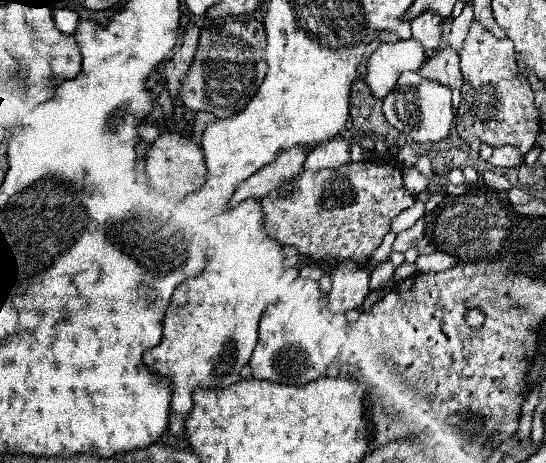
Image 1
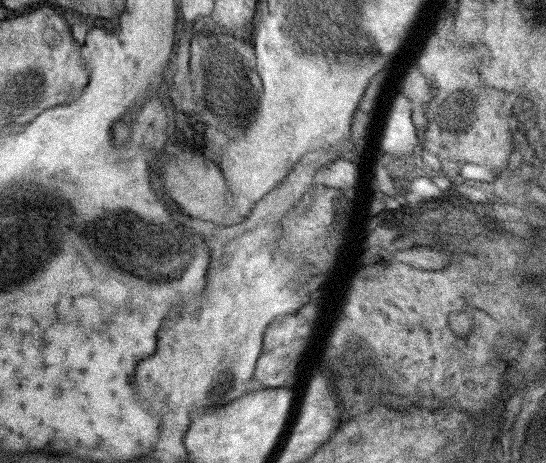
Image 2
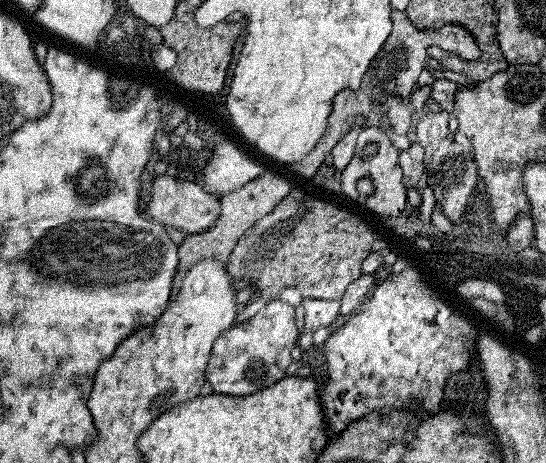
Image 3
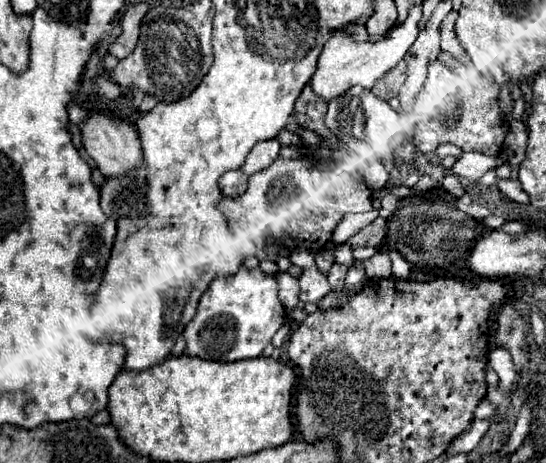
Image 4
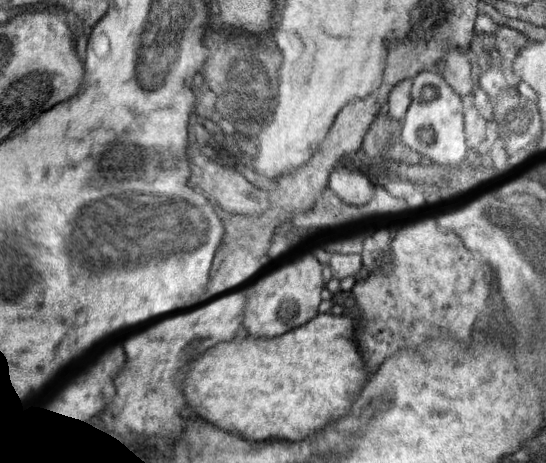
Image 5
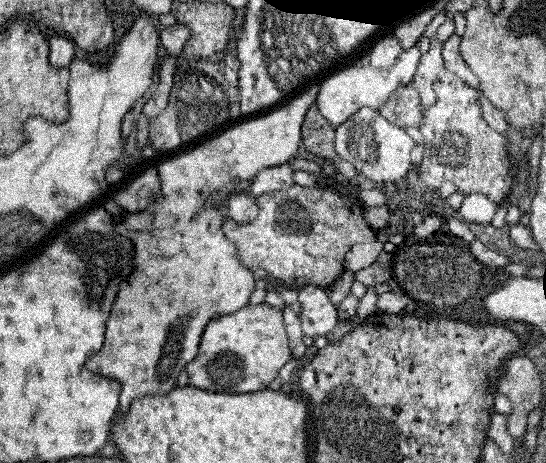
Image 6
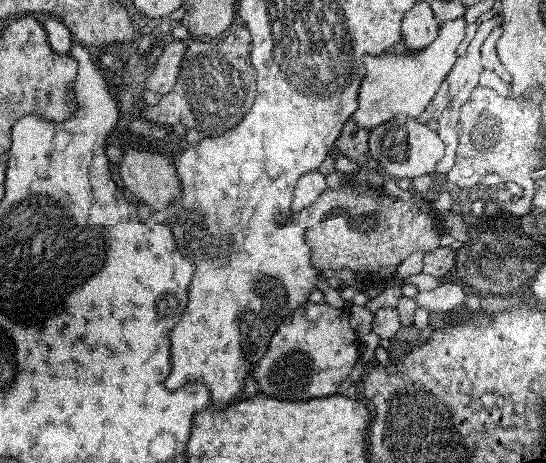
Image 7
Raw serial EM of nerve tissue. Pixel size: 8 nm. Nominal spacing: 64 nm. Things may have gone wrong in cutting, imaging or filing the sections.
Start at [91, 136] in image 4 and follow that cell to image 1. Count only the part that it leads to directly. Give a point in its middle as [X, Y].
[175, 164]

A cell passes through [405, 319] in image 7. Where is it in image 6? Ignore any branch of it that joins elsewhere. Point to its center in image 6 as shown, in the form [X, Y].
[348, 310]

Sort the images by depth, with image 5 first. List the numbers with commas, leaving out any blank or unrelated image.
5, 3, 2, 1, 6, 4, 7

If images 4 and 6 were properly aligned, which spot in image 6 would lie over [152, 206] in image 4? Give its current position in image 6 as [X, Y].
[161, 230]

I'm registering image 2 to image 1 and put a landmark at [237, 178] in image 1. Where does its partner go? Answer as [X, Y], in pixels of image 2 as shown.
[254, 195]

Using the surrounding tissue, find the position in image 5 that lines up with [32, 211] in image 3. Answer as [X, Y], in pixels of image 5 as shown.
[57, 187]

